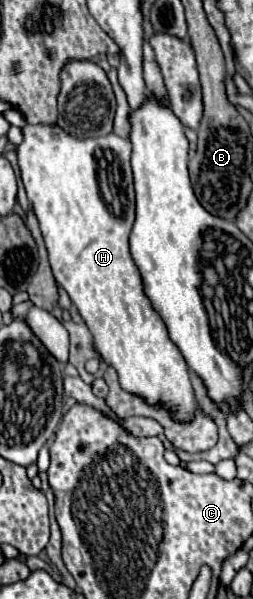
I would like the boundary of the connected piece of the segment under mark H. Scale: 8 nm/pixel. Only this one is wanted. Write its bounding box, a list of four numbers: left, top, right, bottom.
[17,124,197,422]

